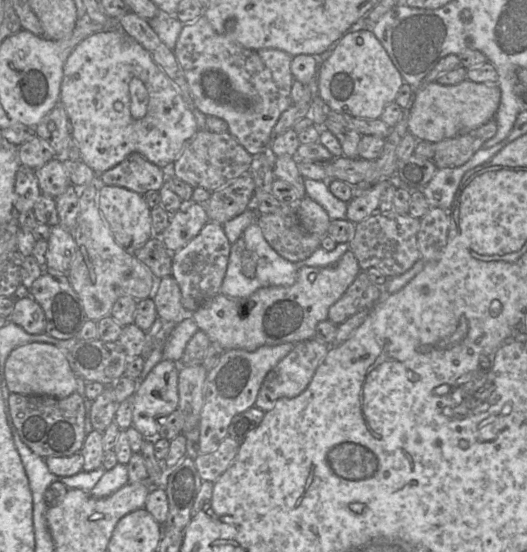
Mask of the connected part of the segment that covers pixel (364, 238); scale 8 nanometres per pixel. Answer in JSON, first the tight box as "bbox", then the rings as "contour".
{"bbox":[349,211,421,278],"contour":[[[395,211],[376,212],[355,224],[355,233],[350,240],[349,250],[355,255],[361,271],[376,268],[387,278],[401,275],[421,259],[418,248],[420,219]]]}

